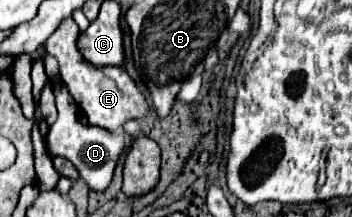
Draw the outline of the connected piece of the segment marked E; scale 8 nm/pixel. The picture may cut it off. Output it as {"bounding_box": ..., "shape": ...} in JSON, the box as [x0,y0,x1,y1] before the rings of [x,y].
{"bounding_box":[44,17,150,131],"shape":[[[68,17],[46,39],[44,47],[48,55],[54,55],[58,59],[62,81],[68,85],[76,105],[86,115],[88,123],[100,125],[108,131],[118,131],[122,129],[126,121],[146,117],[150,113],[150,105],[146,103],[144,93],[136,87],[136,81],[126,73],[126,69],[124,67],[94,67],[82,57],[82,51],[78,49],[78,39],[80,39],[80,29],[74,23],[74,19]]]}

